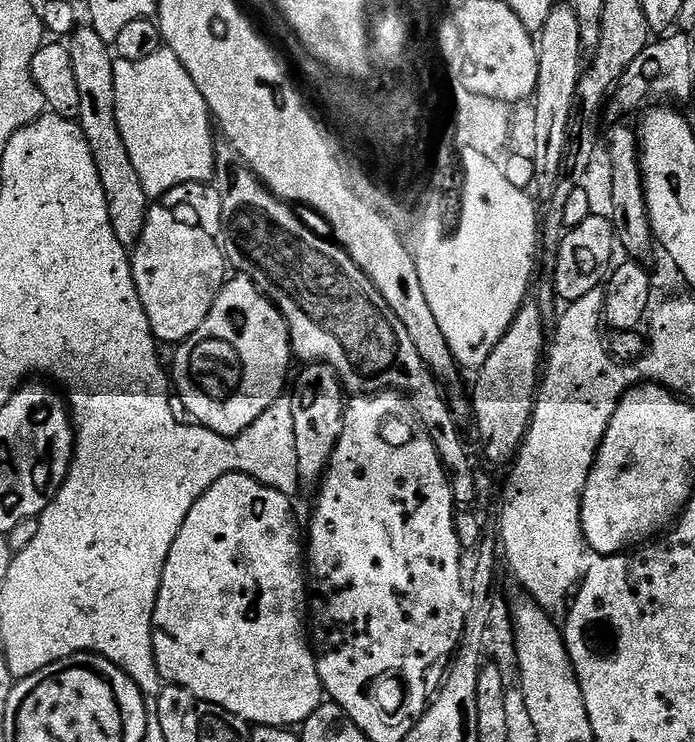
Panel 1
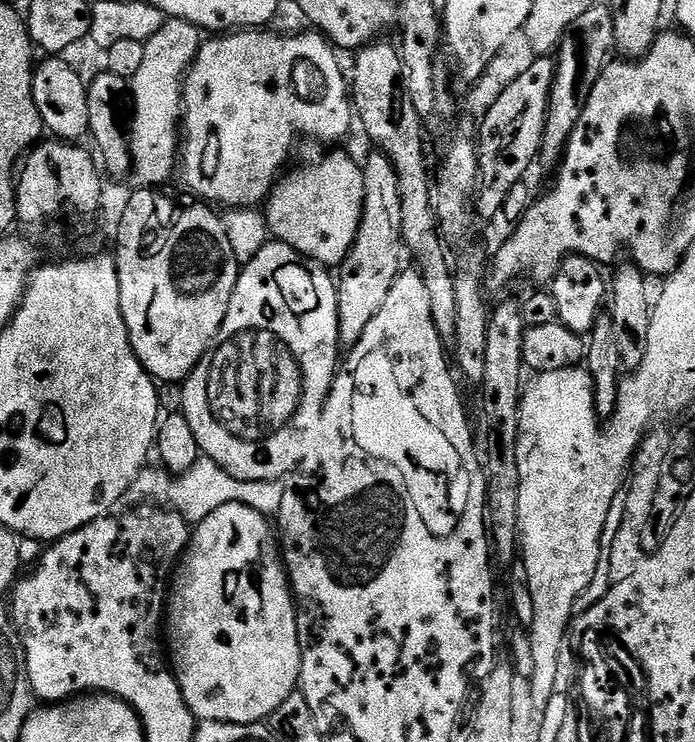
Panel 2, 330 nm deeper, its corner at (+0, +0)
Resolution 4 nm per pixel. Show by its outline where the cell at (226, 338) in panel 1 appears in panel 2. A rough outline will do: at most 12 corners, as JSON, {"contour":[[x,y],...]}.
{"contour":[[269,242],[183,381],[239,480],[300,464],[342,360],[337,281]]}

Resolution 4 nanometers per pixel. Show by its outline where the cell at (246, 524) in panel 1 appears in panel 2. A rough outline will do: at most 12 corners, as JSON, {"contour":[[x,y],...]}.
{"contour":[[218,506],[166,596],[200,722],[259,724],[302,637],[269,517]]}

